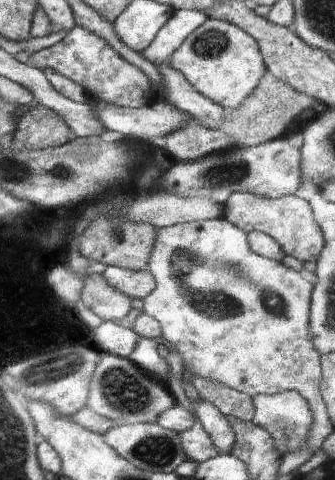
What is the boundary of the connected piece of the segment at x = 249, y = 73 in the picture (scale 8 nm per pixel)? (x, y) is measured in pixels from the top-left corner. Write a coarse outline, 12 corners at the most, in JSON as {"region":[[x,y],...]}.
{"region":[[208,18],[171,53],[198,93],[229,111],[267,70],[257,41]]}

